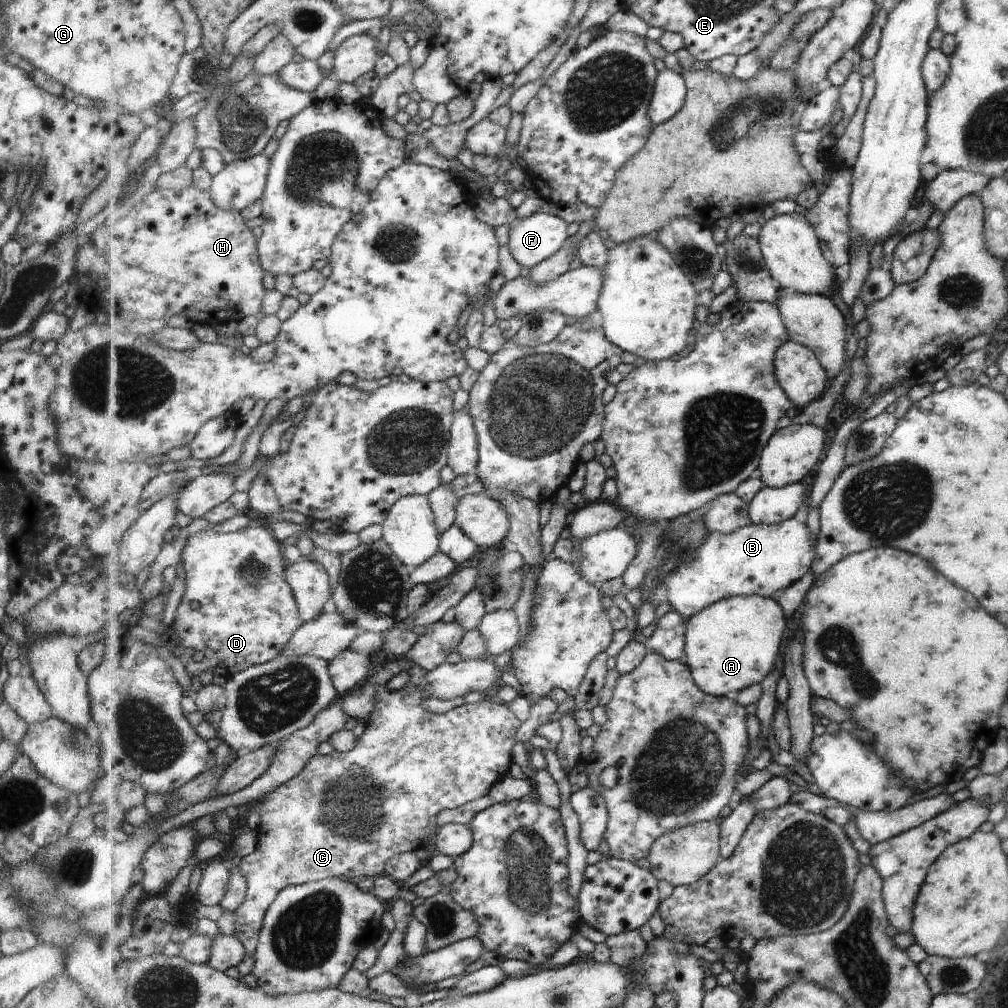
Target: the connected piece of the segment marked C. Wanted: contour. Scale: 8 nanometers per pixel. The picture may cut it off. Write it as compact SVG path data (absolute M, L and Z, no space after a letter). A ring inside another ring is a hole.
M397 659L389 660L387 666L383 666L383 670L375 672L373 680L380 684L379 696L376 700L375 712L371 715L363 734L358 738L357 746L352 751L334 750L326 755L317 755L313 757L307 766L291 780L280 784L275 790L272 790L263 801L257 802L255 806L250 808L250 812L255 812L260 816L260 824L257 826L258 845L254 853L249 856L242 857L240 863L240 871L244 873L248 882L243 904L236 910L236 925L239 934L237 938L244 943L247 955L255 955L258 947L258 938L264 925L264 918L269 907L276 900L277 895L291 885L304 885L314 883L323 879L332 879L339 877L340 879L359 881L366 877L379 877L386 873L388 860L407 851L418 851L424 844L427 844L433 836L437 837L439 826L437 824L437 815L442 810L453 810L467 804L468 802L477 800L478 798L487 797L492 786L506 776L513 763L513 746L517 742L517 730L523 724L513 712L507 707L507 704L500 702L494 698L483 697L477 703L463 704L451 709L446 713L432 713L421 707L420 693L416 690L416 686L422 682L422 674L425 672L422 668L415 667L409 663ZM409 672L409 684L400 689L389 688L389 682L397 676L398 673Z

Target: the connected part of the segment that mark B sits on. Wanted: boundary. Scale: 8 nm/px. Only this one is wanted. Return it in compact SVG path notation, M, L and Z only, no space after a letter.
M797 518L789 519L778 525L751 522L738 528L734 533L709 533L704 543L701 543L690 553L688 550L684 561L681 561L676 569L664 576L662 584L664 588L661 593L663 599L670 602L671 610L677 611L688 620L697 616L713 603L729 597L761 595L769 598L777 590L787 589L793 582L801 580L812 569L815 557L816 539L813 544L811 530L805 526L805 523L799 522Z

